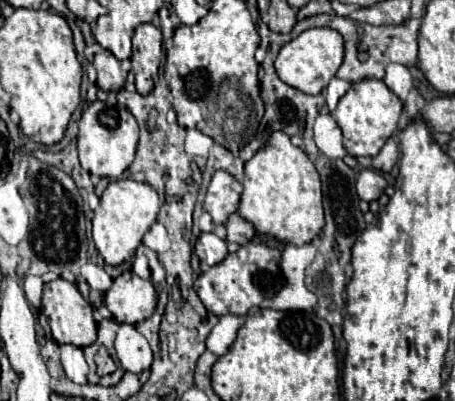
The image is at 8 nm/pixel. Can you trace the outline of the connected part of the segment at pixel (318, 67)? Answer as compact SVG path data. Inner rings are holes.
M311 28L301 32L297 38L287 42L275 60L275 70L283 82L289 86L303 90L305 94L319 94L327 88L329 80L337 74L343 64L343 36L333 28Z

